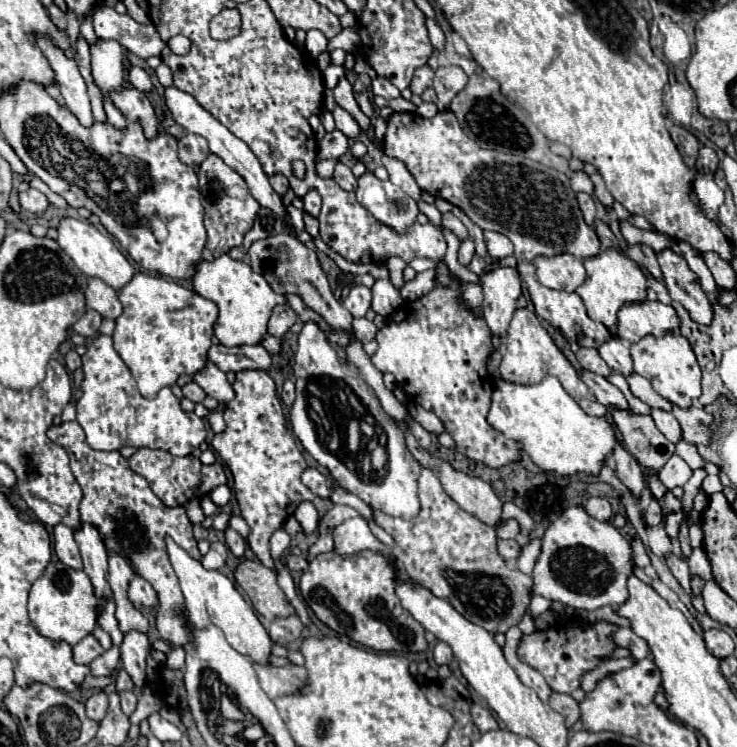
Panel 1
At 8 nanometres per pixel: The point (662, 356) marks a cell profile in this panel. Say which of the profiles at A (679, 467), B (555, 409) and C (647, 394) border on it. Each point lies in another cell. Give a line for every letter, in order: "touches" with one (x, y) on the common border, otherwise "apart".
A: apart
B: apart
C: touches (654, 388)

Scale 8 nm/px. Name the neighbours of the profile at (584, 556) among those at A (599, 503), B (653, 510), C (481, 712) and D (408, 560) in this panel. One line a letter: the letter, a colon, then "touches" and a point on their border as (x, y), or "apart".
A: touches (593, 516)
B: apart
C: apart
D: touches (530, 585)

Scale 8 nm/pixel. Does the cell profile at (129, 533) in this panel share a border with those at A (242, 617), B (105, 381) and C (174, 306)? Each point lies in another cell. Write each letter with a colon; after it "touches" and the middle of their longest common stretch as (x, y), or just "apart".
A: touches (175, 572)
B: touches (88, 443)
C: apart

